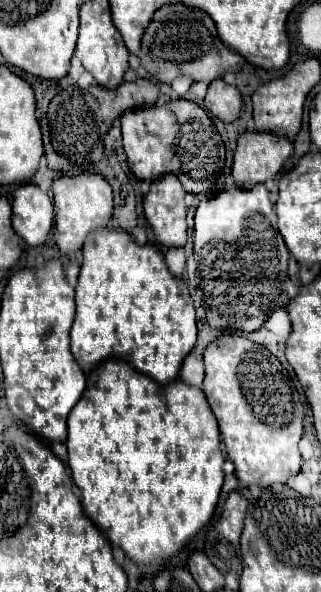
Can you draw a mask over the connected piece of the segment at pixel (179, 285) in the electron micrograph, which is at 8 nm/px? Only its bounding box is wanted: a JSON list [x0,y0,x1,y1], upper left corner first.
[71,229,197,385]

